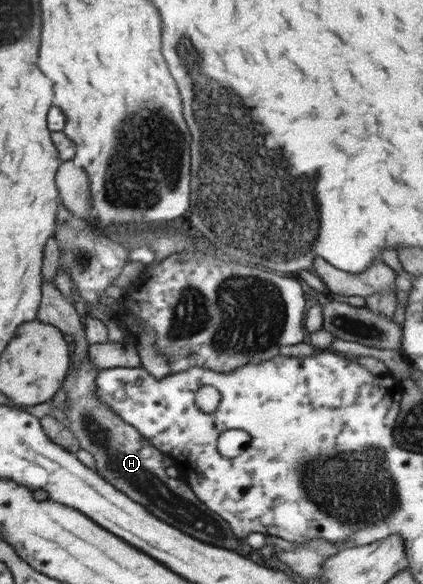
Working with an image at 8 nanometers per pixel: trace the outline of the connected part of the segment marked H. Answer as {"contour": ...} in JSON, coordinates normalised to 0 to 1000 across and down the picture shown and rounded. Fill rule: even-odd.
{"contour":[[[210,608],[196,615],[191,628],[182,628],[182,634],[170,630],[147,659],[158,688],[142,699],[165,723],[168,743],[182,750],[191,767],[225,784],[229,810],[385,894],[418,902],[468,926],[586,950],[591,940],[577,925],[551,914],[534,890],[475,861],[435,824],[390,810],[395,800],[385,796],[385,774],[229,683],[225,671],[234,637],[239,634],[213,620]]]}

